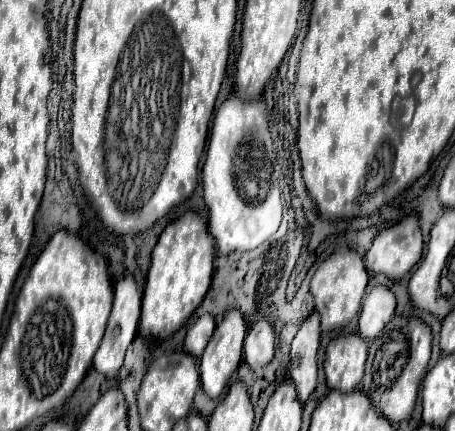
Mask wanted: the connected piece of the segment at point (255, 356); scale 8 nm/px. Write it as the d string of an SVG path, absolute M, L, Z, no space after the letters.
M259 320L255 322L247 336L245 336L245 344L243 344L243 356L245 362L255 370L255 368L263 368L271 362L275 352L275 332L273 326L267 320Z

